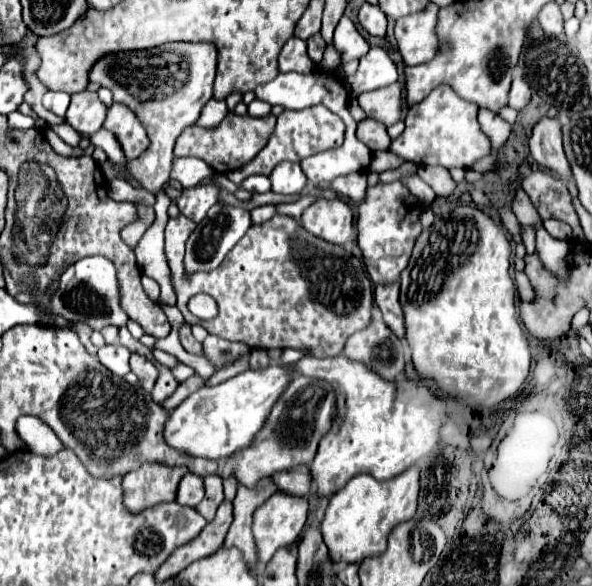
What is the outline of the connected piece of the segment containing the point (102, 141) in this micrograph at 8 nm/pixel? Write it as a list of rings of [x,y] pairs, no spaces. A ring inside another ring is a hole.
[[[101,128],[95,135],[79,134],[81,138],[87,137],[90,139],[94,146],[102,148],[106,152],[109,160],[122,166],[127,163],[120,144],[111,132]]]

